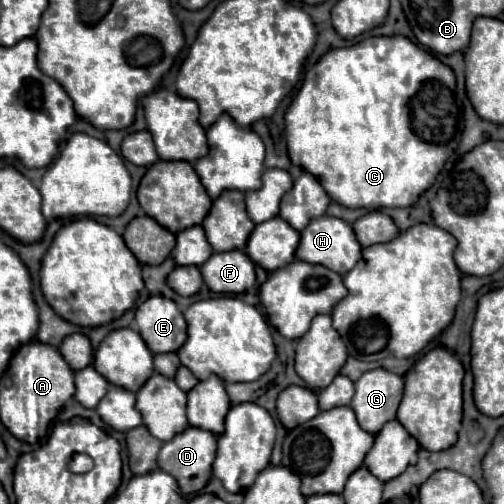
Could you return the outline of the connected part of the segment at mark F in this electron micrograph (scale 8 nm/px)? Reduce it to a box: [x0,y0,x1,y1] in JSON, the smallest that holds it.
[200,252,254,294]

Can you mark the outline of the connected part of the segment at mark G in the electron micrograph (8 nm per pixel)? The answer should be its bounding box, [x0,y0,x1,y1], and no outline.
[350,368,404,434]

